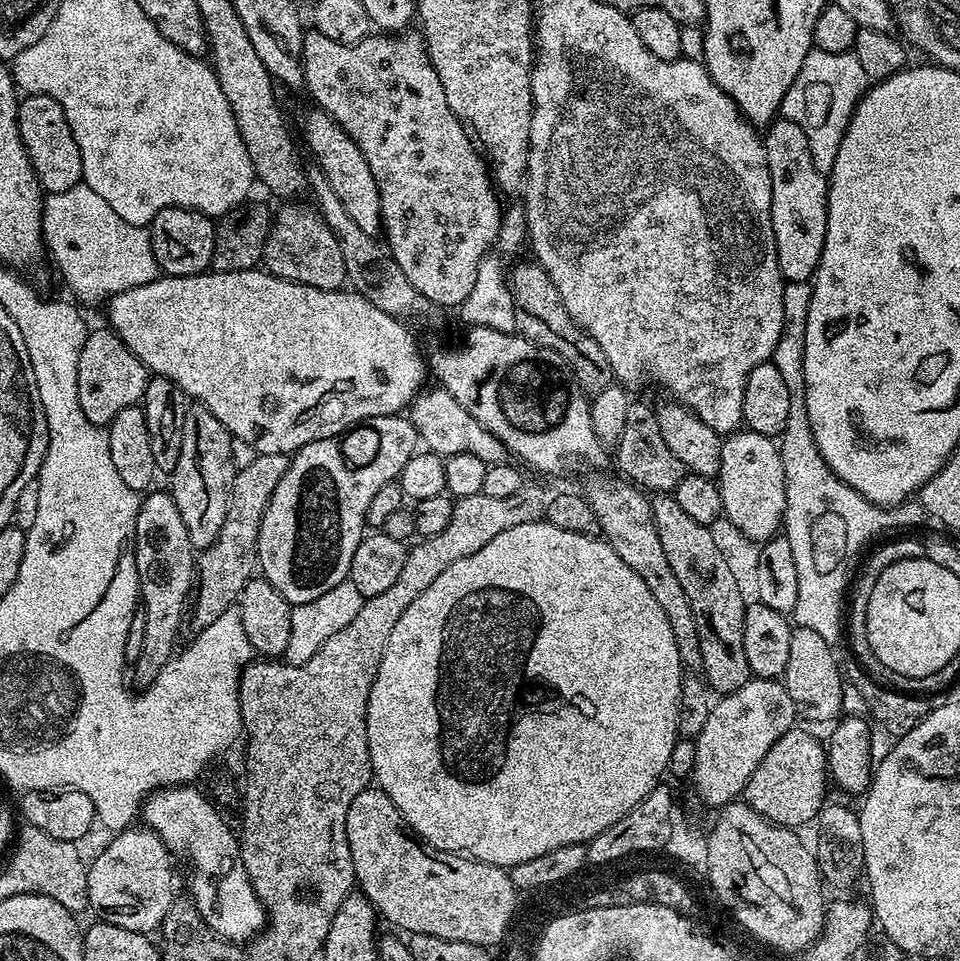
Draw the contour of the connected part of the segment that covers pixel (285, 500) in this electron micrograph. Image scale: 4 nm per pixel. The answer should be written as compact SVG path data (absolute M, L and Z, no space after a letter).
M404 414L375 416L371 422L365 423L363 426L349 428L342 436L322 438L318 442L310 442L306 446L299 448L289 459L286 474L282 474L278 486L274 486L274 494L262 514L262 526L258 530L258 542L256 543L256 559L263 579L270 581L274 586L274 590L282 593L288 600L288 603L293 606L314 602L314 598L320 597L321 594L326 594L326 590L334 590L334 586L338 586L344 580L347 580L348 571L350 570L350 558L354 558L354 550L358 550L358 542L363 540L366 535L364 515L370 506L371 500L374 498L374 494L378 494L379 488L386 486L386 482L396 480L399 477L402 466L406 466L406 462L410 462L410 458L413 452L417 451L417 448L418 437L415 426L412 425L409 417Z

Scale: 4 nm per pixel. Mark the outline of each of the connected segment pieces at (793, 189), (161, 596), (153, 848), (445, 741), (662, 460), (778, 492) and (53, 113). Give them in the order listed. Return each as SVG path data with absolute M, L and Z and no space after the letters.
M777 118L763 129L762 139L766 150L766 166L770 166L770 186L772 187L772 201L770 202L770 222L774 226L774 246L778 250L778 266L780 273L784 275L785 281L802 282L811 281L816 275L816 267L820 265L822 258L822 246L826 242L826 222L828 221L828 182L825 173L822 173L814 166L814 158L810 158L810 142L806 142L806 133L802 126L793 120Z
M152 490L141 499L136 519L136 569L140 583L142 611L146 618L146 634L142 634L142 646L134 662L130 676L147 686L154 682L159 671L172 660L177 651L176 635L182 632L186 605L194 588L194 549L190 534L186 534L186 522L178 514L171 491Z
M129 826L123 832L117 832L112 841L87 865L88 869L88 908L96 911L105 924L122 926L122 930L134 930L152 934L164 923L166 914L172 909L172 863L174 857L168 847L158 838L158 834L147 826Z
M535 520L526 522L522 526L510 526L510 530L502 530L498 538L486 542L478 554L470 554L466 558L458 558L454 566L446 566L410 606L402 613L402 618L394 625L394 631L390 633L390 642L386 642L386 650L382 654L382 662L378 666L378 674L374 678L374 686L370 690L368 699L368 713L366 714L366 738L370 746L370 762L375 783L387 794L390 802L394 802L396 809L402 814L409 828L423 843L434 846L443 852L459 852L465 856L471 856L474 860L481 860L487 864L493 864L505 870L514 869L522 862L530 862L530 858L538 858L538 854L550 854L550 850L558 850L562 847L584 846L594 839L602 830L614 826L618 818L630 814L650 790L654 790L661 783L662 777L668 772L670 754L674 750L678 739L678 714L680 713L680 681L682 679L682 665L678 658L678 645L674 642L674 633L670 630L670 621L666 619L666 613L650 589L622 558L609 546L607 540L600 536L587 536L586 534L574 534L570 530L558 530L558 526L548 523L547 520Z
M629 403L626 410L626 426L622 426L622 438L614 445L616 451L616 464L621 468L623 475L637 488L648 494L672 494L675 493L678 482L686 475L686 469L678 458L674 458L674 453L670 451L670 446L662 439L662 430L658 430L658 418L656 417L653 405Z
M737 430L724 440L718 477L723 515L748 540L765 542L781 531L786 510L786 474L782 474L782 458L777 441L757 432Z
M46 94L25 95L16 105L16 117L24 149L45 193L65 192L83 181L82 154L78 150L78 142L74 142L70 122L66 122L66 114L62 114L62 106L58 106L54 98Z

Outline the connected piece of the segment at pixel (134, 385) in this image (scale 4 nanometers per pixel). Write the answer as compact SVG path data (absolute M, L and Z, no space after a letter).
M103 327L89 331L86 346L82 346L82 354L78 354L78 402L90 422L106 426L118 410L137 407L143 401L150 373L111 327Z

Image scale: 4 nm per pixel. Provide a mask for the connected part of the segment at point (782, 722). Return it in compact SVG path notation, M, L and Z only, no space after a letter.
M753 678L738 690L721 695L706 718L696 741L696 765L690 783L696 787L696 796L712 810L733 803L743 793L750 774L766 758L770 746L794 727L798 711L779 679Z

